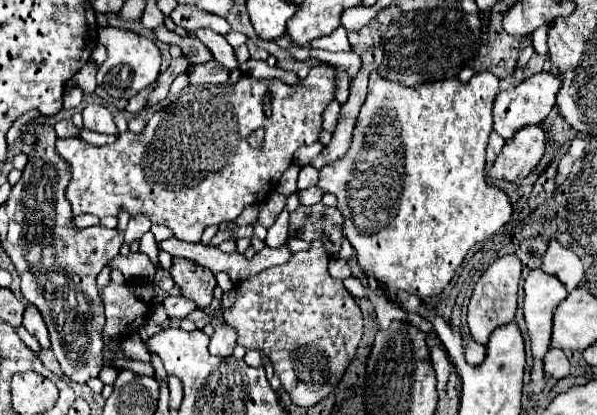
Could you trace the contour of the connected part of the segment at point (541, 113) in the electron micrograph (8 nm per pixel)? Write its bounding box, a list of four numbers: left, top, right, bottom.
[493,72,561,140]

